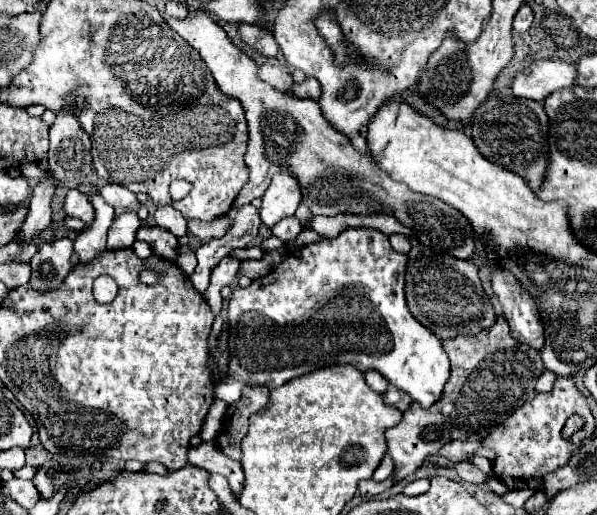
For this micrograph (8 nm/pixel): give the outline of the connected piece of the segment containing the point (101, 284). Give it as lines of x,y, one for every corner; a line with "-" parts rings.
107,275
97,277
93,282
94,298
102,304
111,302
118,292
116,282

